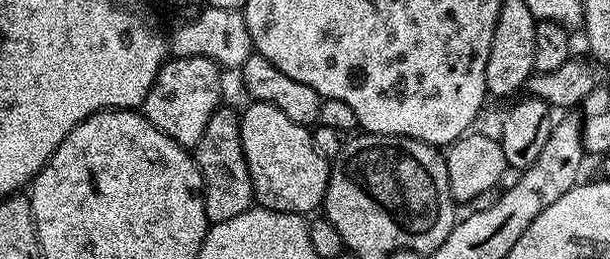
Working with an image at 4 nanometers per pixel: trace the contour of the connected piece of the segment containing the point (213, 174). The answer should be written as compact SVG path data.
M220 106L215 109L205 126L205 134L193 145L195 165L203 176L203 205L211 224L229 222L237 214L245 214L253 206L251 179L241 146L240 113Z

